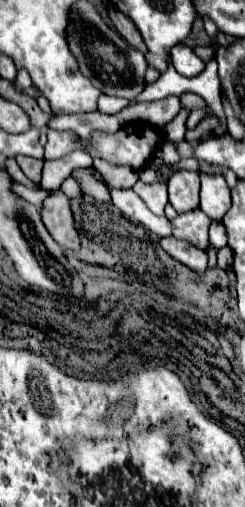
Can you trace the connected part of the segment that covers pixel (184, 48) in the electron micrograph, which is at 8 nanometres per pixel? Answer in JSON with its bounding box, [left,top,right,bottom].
[171,45,205,77]

